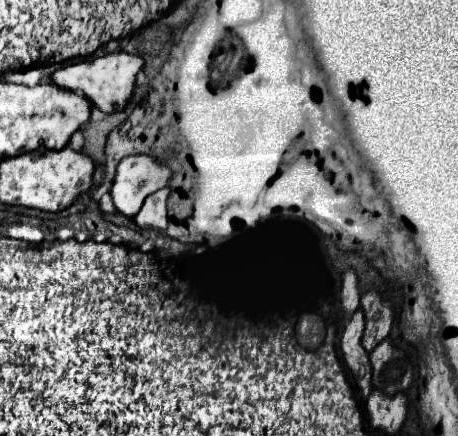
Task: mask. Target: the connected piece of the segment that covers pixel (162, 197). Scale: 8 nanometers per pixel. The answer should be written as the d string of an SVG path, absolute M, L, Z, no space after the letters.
M161 188L157 190L155 194L151 194L141 212L135 216L135 224L141 228L141 230L147 230L147 228L153 228L153 230L161 230L165 232L167 230L167 198L169 198L169 188Z

